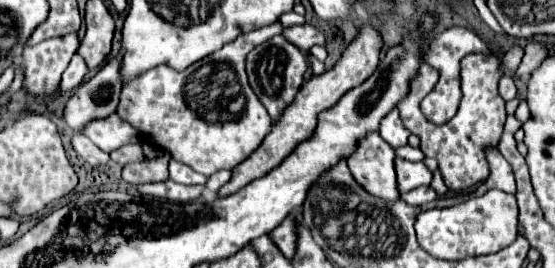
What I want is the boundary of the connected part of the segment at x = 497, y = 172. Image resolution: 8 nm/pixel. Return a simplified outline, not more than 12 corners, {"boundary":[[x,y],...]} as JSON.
{"boundary":[[486,147],[490,177],[476,187],[474,195],[488,189],[516,191],[510,163],[498,147]]}

